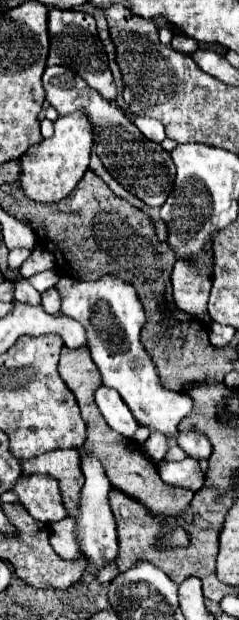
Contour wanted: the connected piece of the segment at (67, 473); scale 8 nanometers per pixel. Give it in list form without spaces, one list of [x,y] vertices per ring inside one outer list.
[[[56,449],[48,451],[36,459],[22,461],[24,473],[46,473],[60,481],[60,491],[68,515],[78,515],[78,502],[85,477],[80,469],[80,451],[78,449]]]

